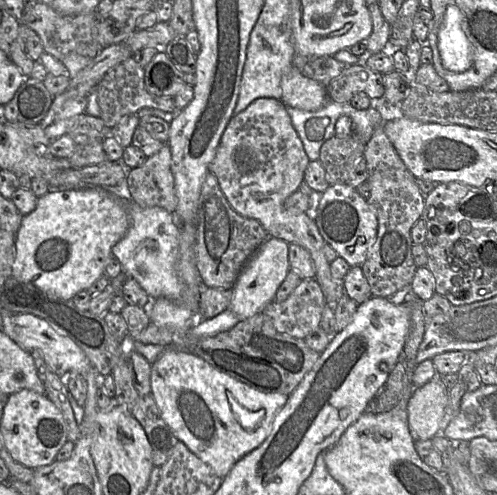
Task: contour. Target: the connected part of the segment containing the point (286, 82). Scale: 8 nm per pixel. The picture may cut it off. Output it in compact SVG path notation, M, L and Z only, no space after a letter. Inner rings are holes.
M292 65L282 76L281 101L286 107L305 111L320 109L327 100L326 87L306 77L296 65Z

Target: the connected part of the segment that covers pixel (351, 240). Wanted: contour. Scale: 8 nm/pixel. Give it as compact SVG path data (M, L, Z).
M347 183L330 184L314 201L311 215L323 237L337 254L351 267L361 266L376 240L378 219L376 212L355 188Z

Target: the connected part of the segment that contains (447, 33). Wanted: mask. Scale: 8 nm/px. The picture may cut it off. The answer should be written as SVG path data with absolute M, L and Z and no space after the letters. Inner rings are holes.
M455 5L447 8L438 29L438 49L442 65L449 71L463 72L473 63L474 53L463 30L462 12Z

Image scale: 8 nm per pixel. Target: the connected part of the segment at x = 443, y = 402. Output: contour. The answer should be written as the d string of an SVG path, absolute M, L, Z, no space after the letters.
M436 374L425 385L414 388L407 404L408 425L414 440L431 440L446 427L452 419L447 415L448 392L442 382L442 376Z

